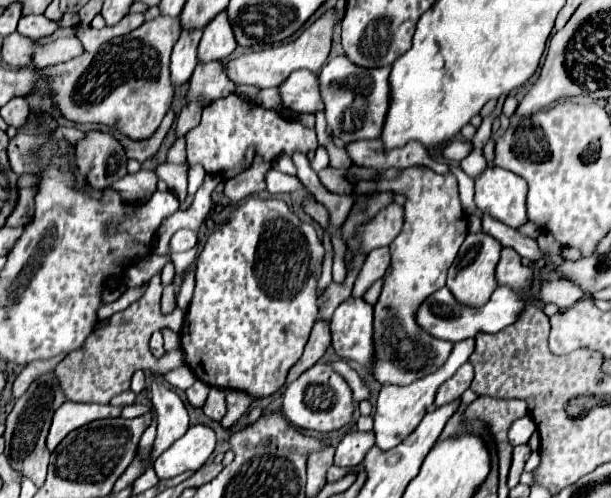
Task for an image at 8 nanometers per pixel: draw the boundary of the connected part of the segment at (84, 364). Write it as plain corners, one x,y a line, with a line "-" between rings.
157,274
151,278
149,288
141,300
133,302
127,310
113,314
109,326
95,330
89,336
89,340
85,342
85,348
81,348
81,352
71,352
57,364
55,376
57,376
59,386
67,400
109,404
113,396
129,390
131,376
135,370
153,370
157,374
167,374
175,368
181,368
181,358
185,358
185,354
181,350
165,352
161,358
155,358
149,352
149,336
155,330
159,330
163,326
181,330
183,320
185,320
185,312
181,308
175,308
167,316
161,314
161,310
159,310
161,290
163,288
161,288
161,280

